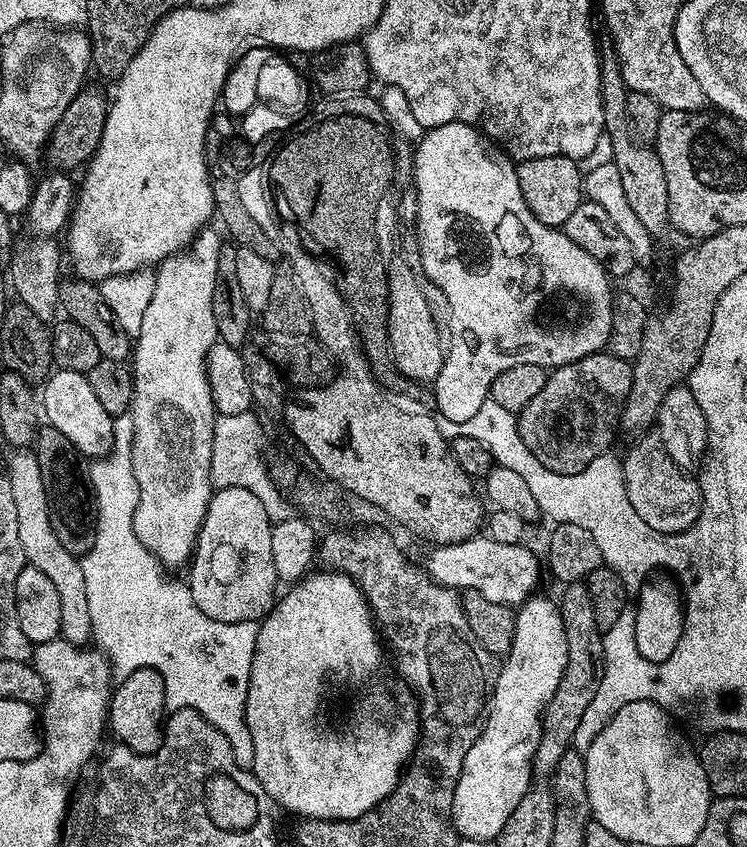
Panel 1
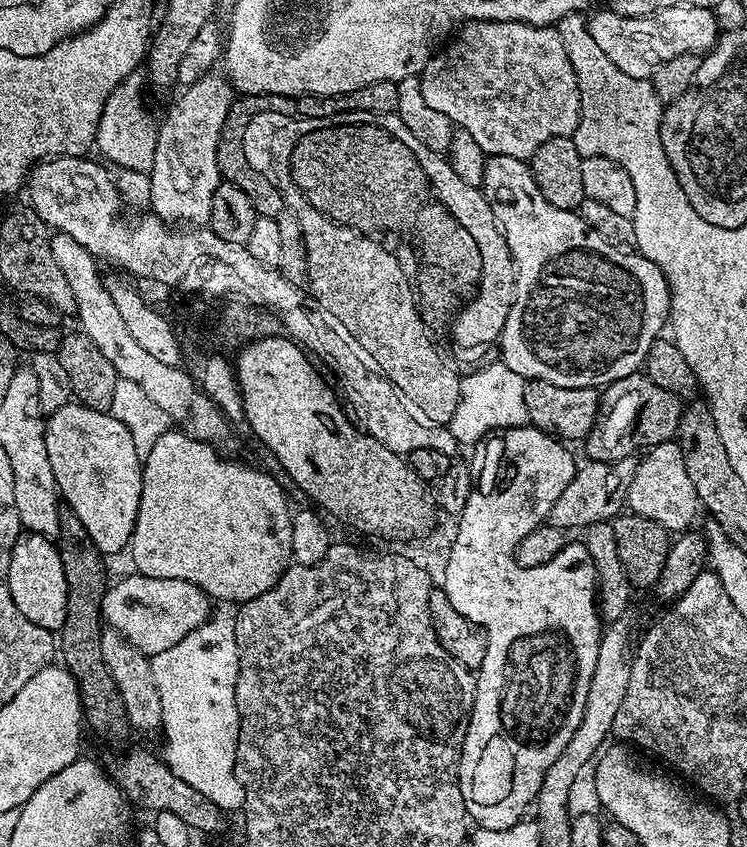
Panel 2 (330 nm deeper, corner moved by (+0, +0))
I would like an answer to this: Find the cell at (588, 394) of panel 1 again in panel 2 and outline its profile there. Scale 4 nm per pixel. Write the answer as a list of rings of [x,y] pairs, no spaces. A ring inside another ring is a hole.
[[[637,374],[618,378],[603,389],[600,413],[596,415],[596,424],[586,441],[587,459],[614,462],[639,453],[643,448],[665,444],[675,437],[681,411],[681,397],[670,390],[662,390],[662,386],[654,386],[648,376]]]

